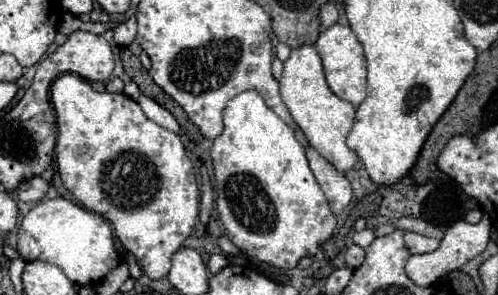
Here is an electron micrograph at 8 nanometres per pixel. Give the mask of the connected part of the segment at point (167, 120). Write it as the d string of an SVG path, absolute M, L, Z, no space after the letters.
M140 96L140 98L138 98L138 104L140 104L142 112L144 112L150 120L154 120L156 124L160 124L162 128L168 128L168 130L172 130L172 132L180 132L180 126L178 126L178 122L174 120L174 116L172 116L168 110L164 110L162 106L158 106L152 98Z

